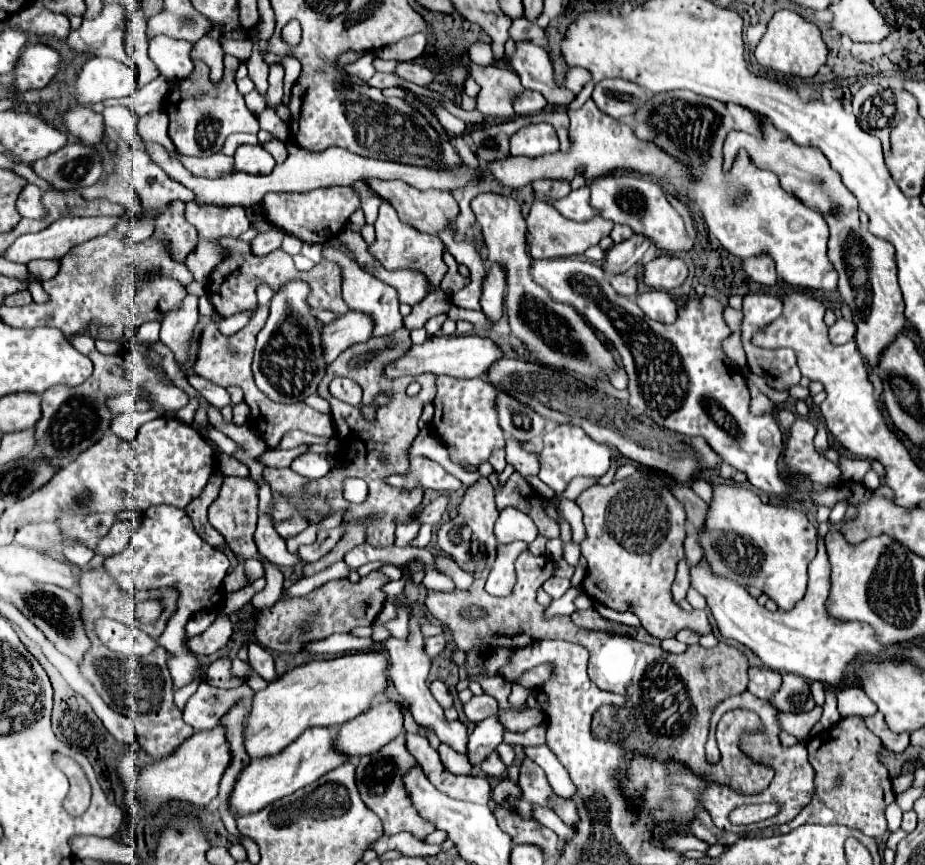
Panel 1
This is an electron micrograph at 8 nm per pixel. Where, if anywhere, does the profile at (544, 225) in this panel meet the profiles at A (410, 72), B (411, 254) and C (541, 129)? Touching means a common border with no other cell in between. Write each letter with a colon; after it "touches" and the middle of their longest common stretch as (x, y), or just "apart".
A: apart
B: apart
C: apart

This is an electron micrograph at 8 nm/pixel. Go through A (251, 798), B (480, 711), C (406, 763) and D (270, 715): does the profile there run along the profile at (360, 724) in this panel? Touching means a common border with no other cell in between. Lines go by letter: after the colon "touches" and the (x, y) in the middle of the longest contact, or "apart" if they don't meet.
A: touches (338, 749)
B: apart
C: touches (380, 747)
D: touches (359, 714)

